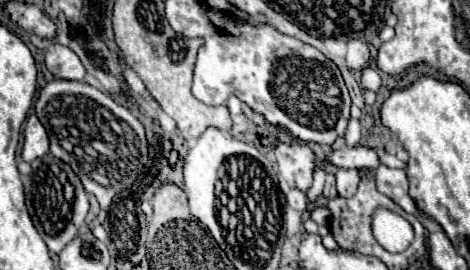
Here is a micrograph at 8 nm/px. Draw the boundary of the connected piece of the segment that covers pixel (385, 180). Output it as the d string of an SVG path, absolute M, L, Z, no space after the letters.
M382 165L382 167L376 169L376 177L374 179L376 179L378 191L384 193L384 195L388 195L406 213L412 213L412 215L418 215L418 217L428 219L418 209L418 205L414 205L414 199L408 195L408 177L406 177L406 171L404 169L390 169L390 167Z

